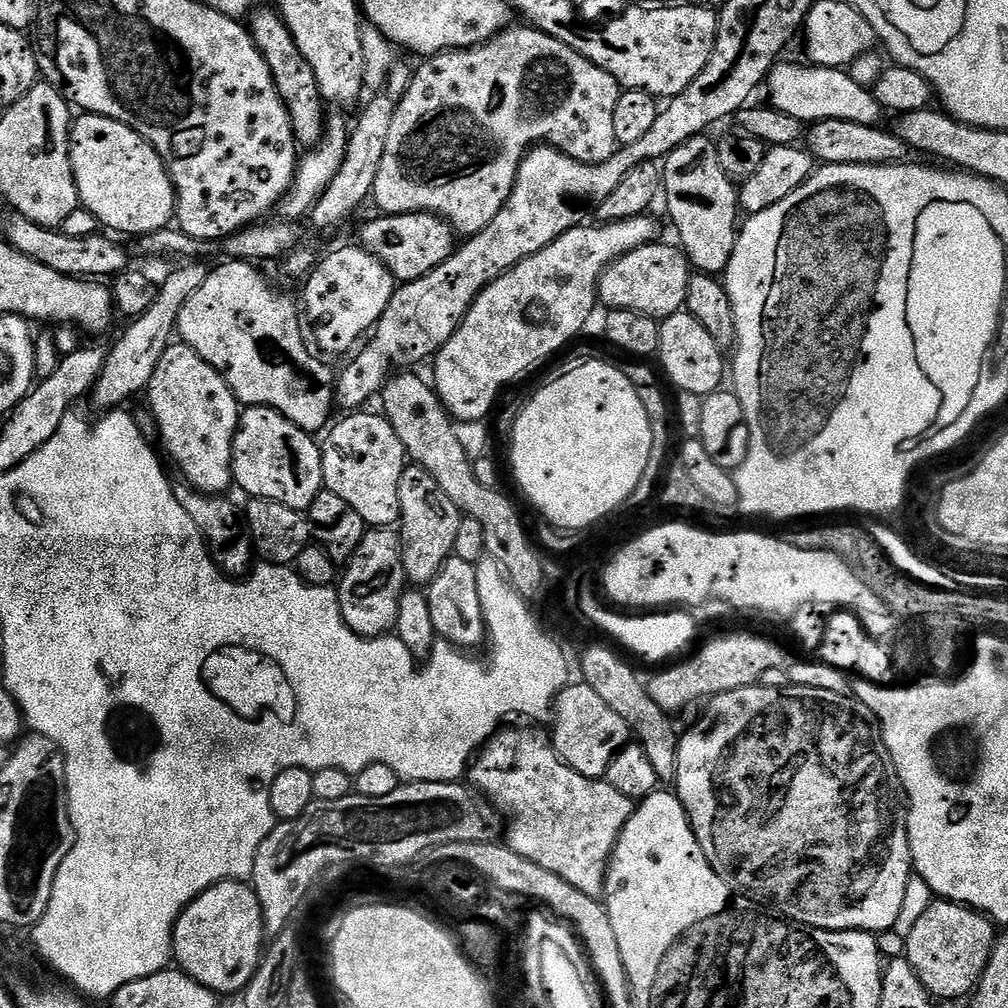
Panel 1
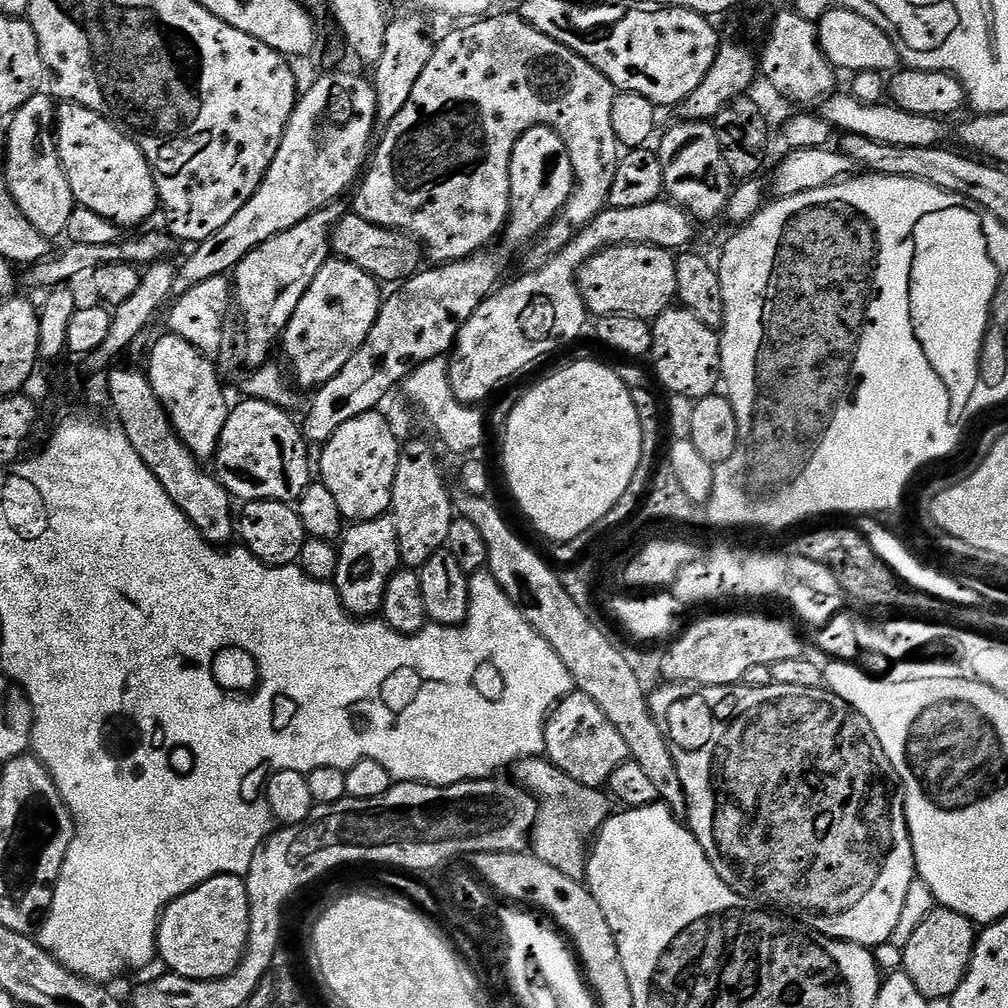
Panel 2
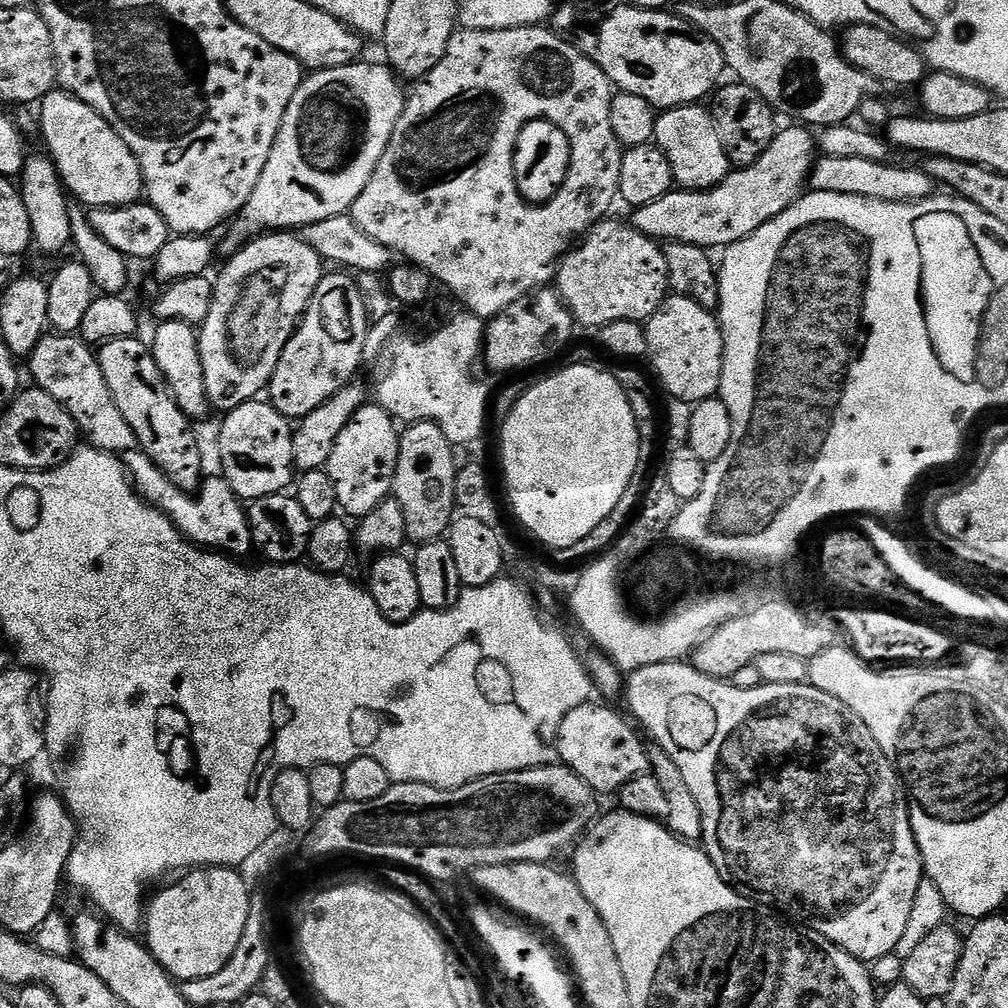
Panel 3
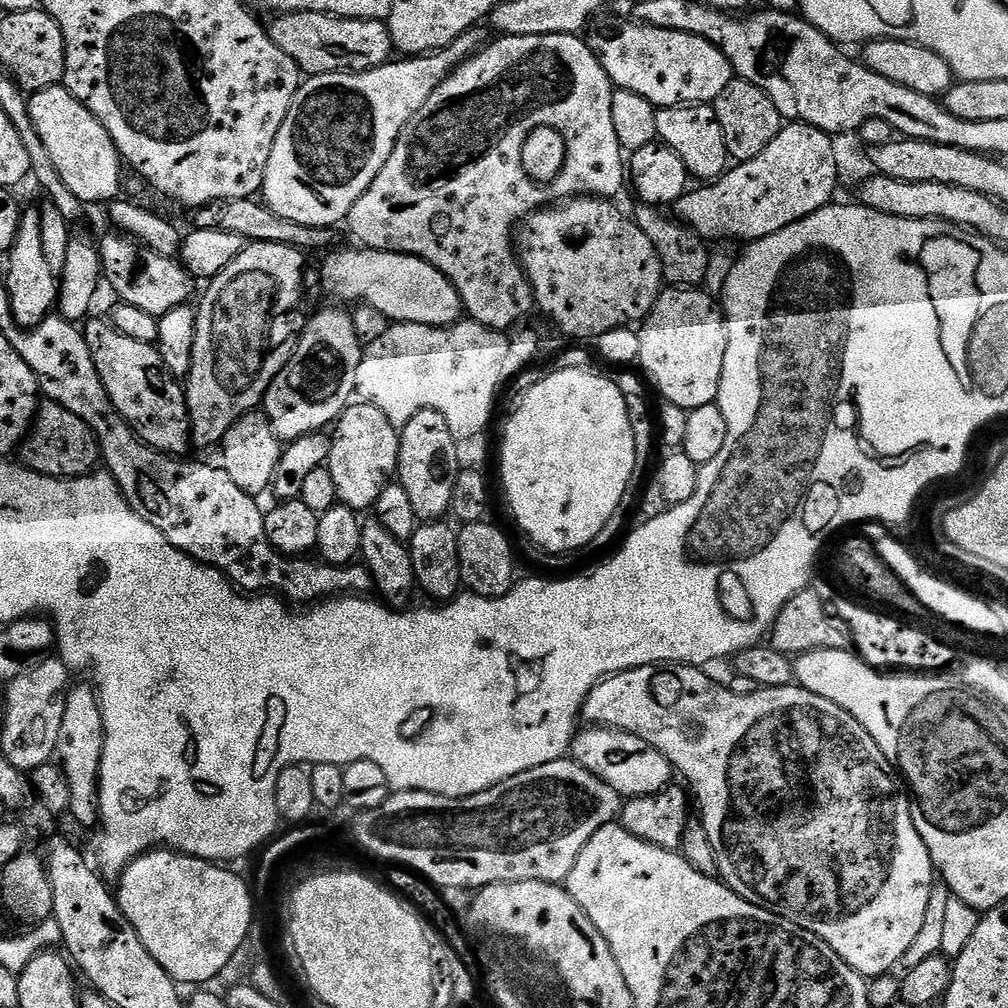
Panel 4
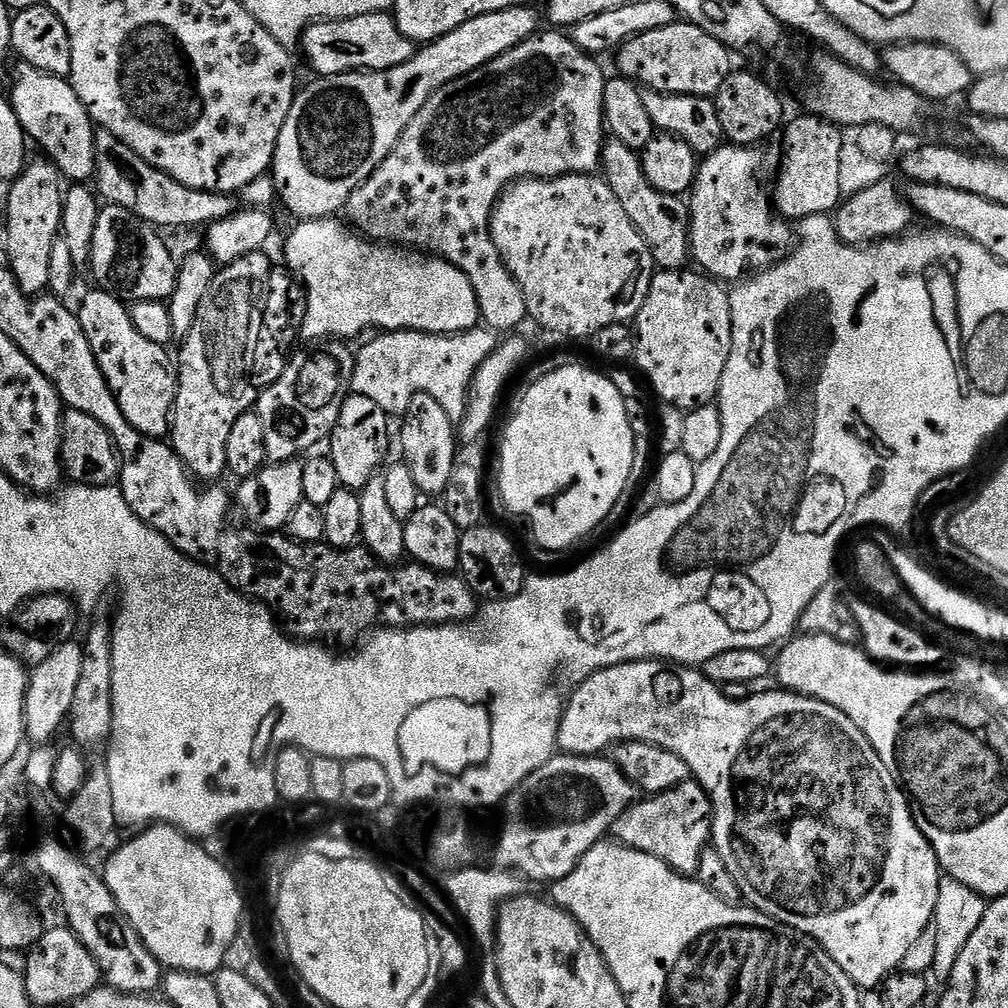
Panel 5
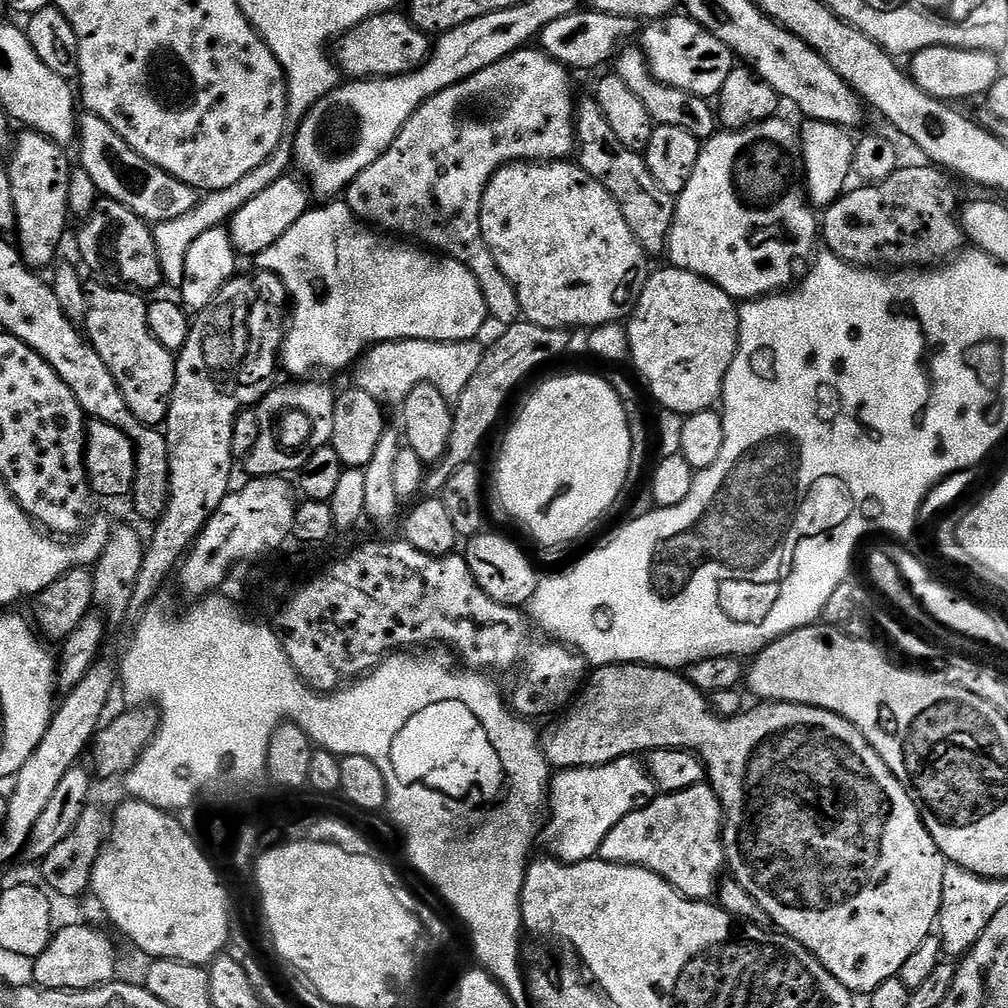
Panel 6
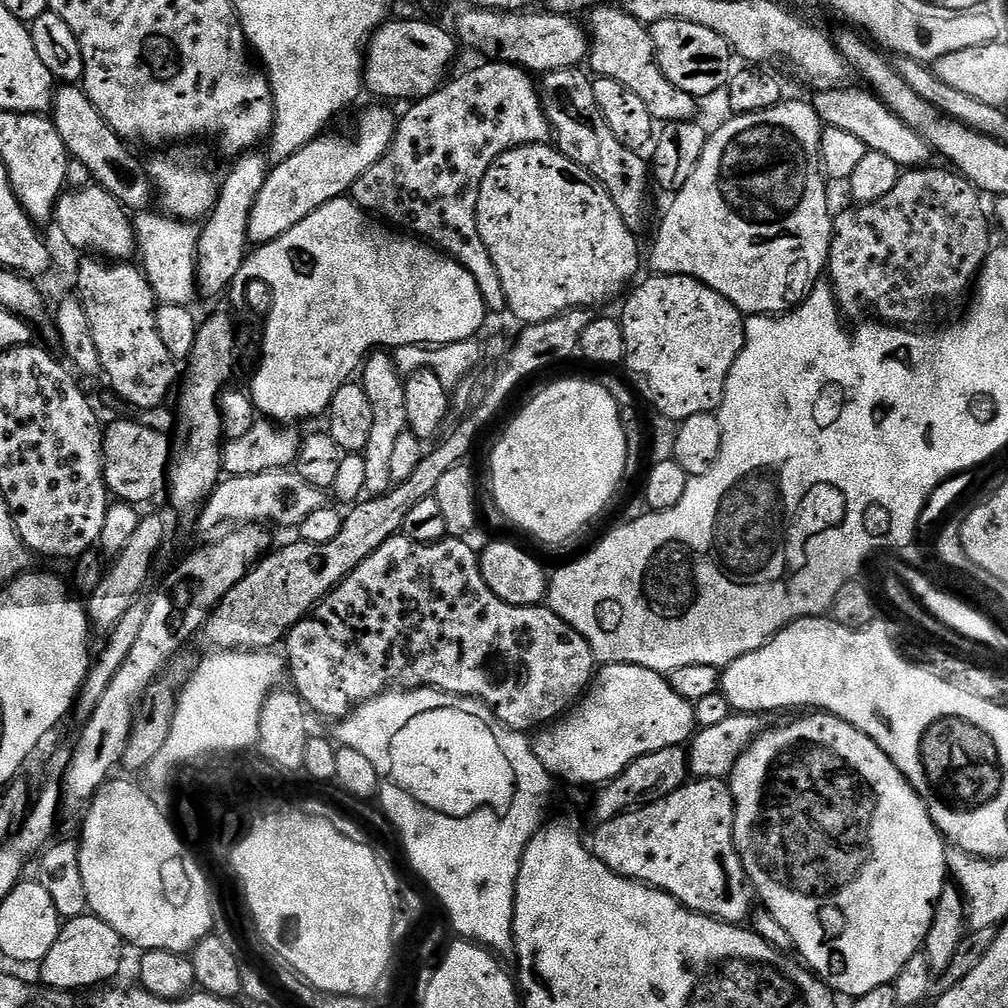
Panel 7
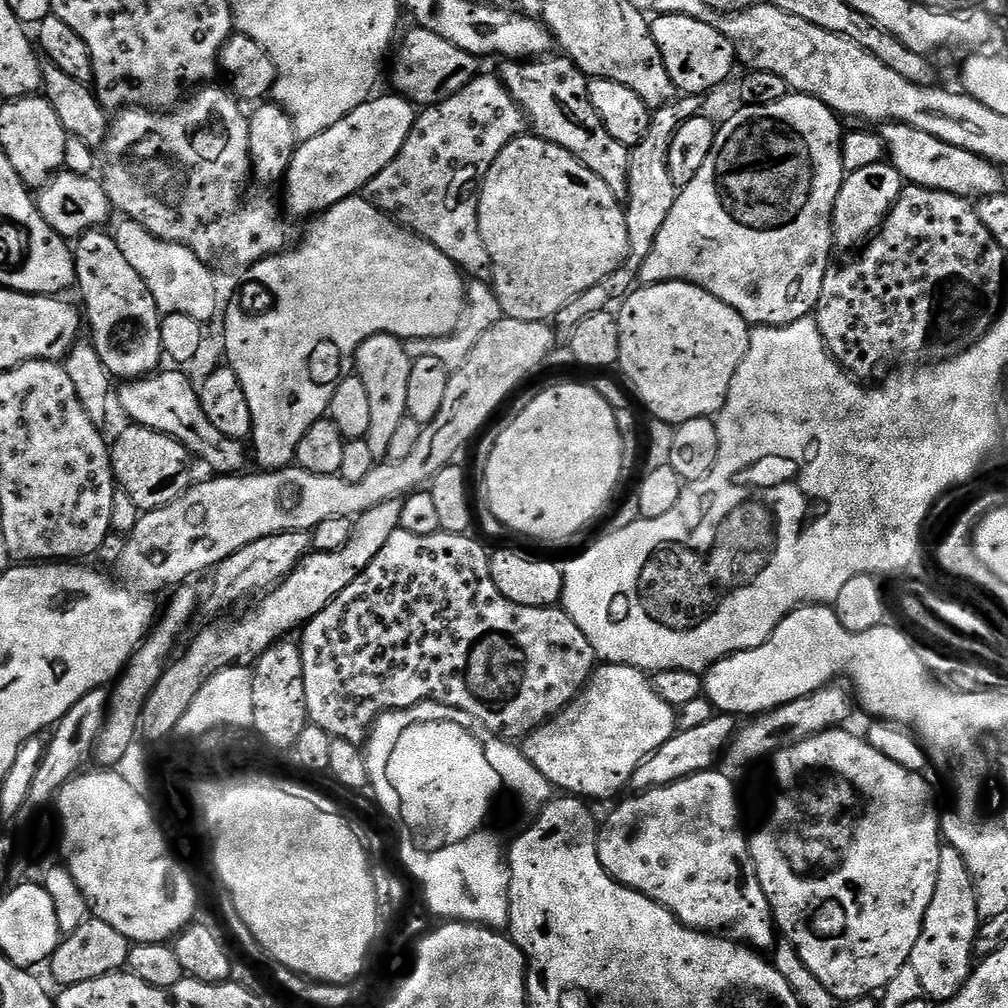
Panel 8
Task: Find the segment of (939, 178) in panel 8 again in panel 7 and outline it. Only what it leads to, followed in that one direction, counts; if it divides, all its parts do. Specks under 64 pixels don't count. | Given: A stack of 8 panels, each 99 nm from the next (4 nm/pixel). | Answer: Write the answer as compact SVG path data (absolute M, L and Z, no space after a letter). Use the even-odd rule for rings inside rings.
M841 87L839 90L820 90L815 93L816 97L810 100L816 113L820 115L821 125L838 130L846 130L846 134L854 134L868 147L869 152L886 154L901 169L911 170L917 166L929 163L930 149L928 143L920 137L902 118L898 118L888 109L871 91L856 88Z

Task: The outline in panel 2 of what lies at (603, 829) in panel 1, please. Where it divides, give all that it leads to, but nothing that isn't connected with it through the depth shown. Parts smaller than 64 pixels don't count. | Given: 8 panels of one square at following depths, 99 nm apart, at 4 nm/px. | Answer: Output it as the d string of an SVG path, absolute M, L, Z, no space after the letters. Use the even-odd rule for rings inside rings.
M543 755L528 756L524 760L516 761L514 771L515 783L531 792L540 804L538 818L534 822L530 837L532 855L554 866L554 870L562 870L566 878L583 881L588 871L590 845L614 812L609 793L599 788L582 786L582 782L574 782L574 778L570 778Z

